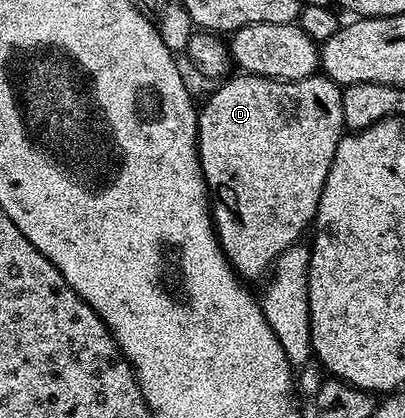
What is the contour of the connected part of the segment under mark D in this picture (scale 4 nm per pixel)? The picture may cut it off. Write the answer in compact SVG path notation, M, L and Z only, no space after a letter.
M236 74L225 79L224 84L208 101L204 108L199 109L198 123L200 134L200 162L204 170L204 180L208 183L208 191L212 197L210 200L212 223L216 230L216 237L220 243L220 249L226 254L226 258L232 263L232 269L237 276L245 281L253 282L259 276L267 277L271 273L276 259L292 244L301 239L304 231L309 231L310 225L315 221L318 202L322 198L322 190L326 186L326 174L330 174L330 166L334 162L334 154L338 150L338 142L346 135L344 119L342 118L342 88L335 84L329 76L317 74L307 76L301 80L271 80L265 76L249 76Z

